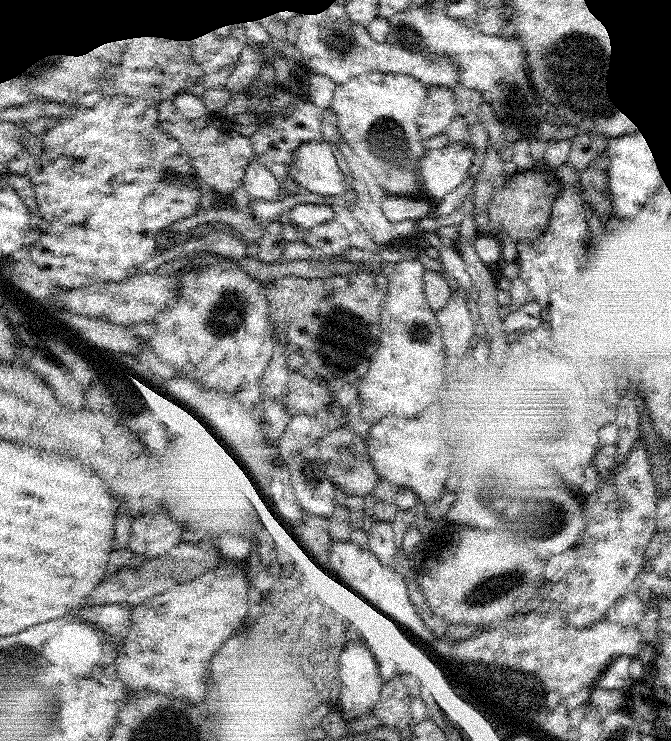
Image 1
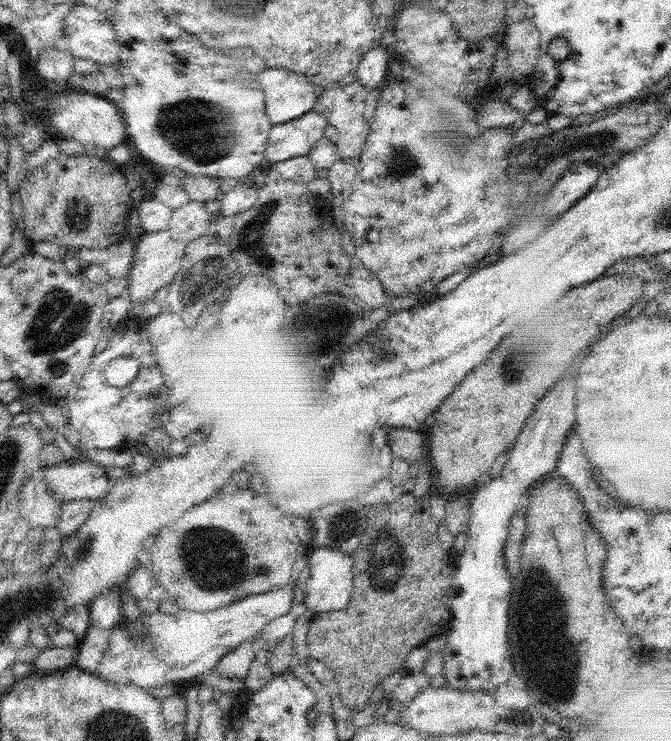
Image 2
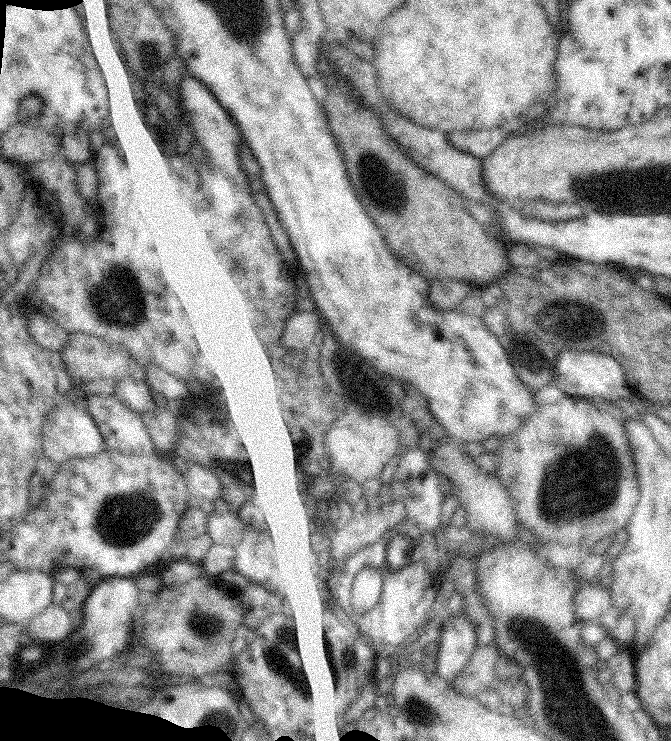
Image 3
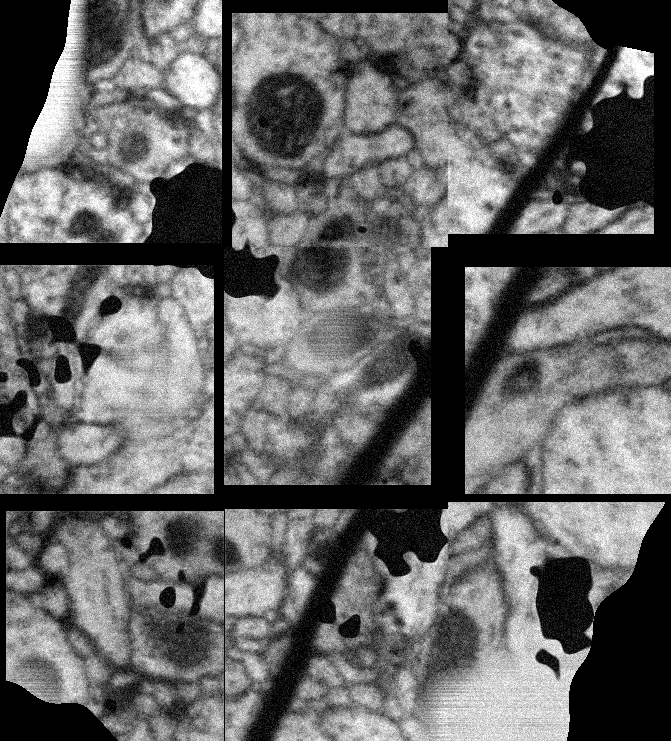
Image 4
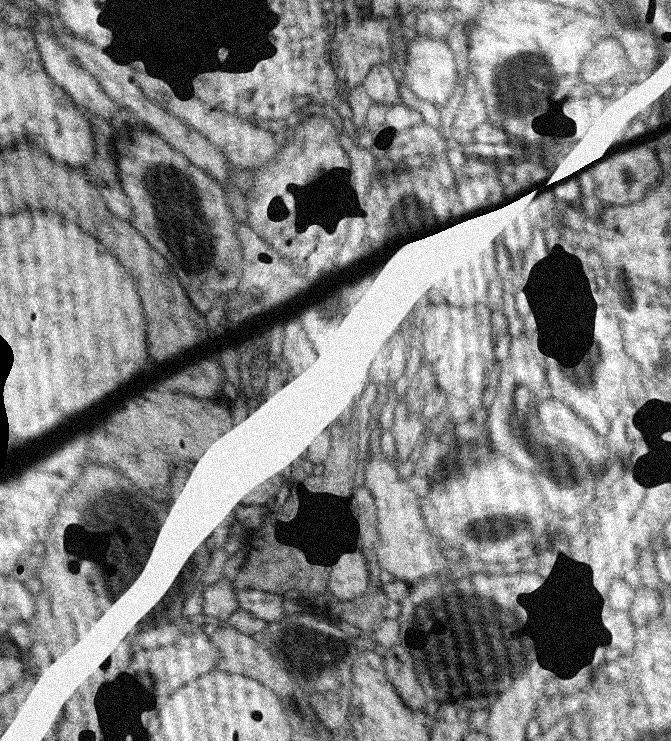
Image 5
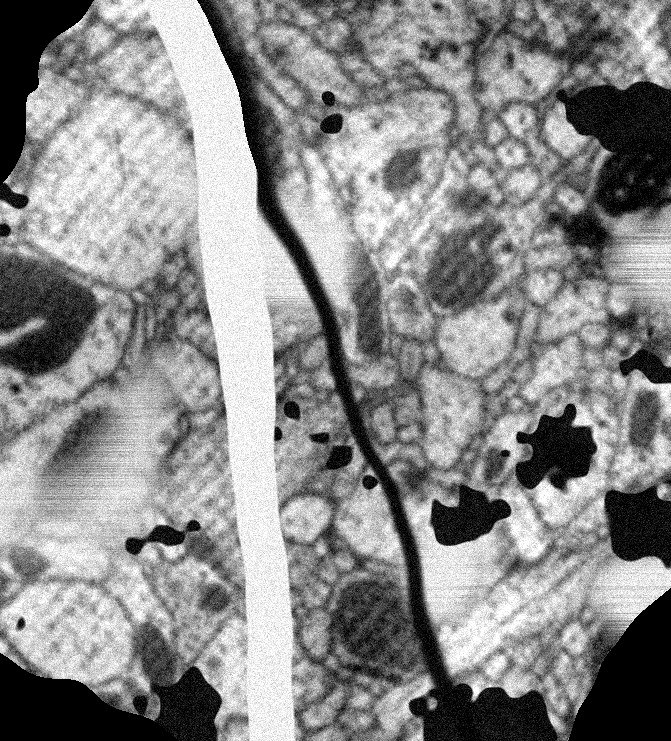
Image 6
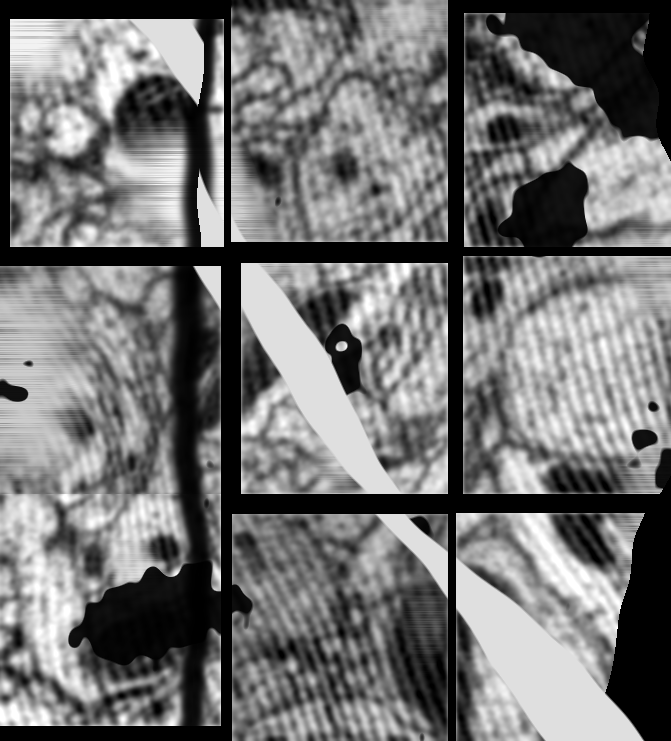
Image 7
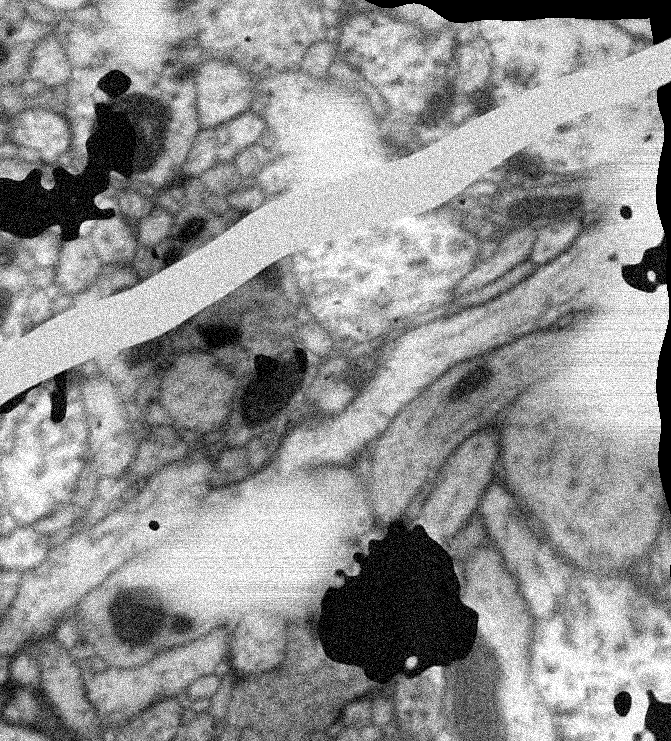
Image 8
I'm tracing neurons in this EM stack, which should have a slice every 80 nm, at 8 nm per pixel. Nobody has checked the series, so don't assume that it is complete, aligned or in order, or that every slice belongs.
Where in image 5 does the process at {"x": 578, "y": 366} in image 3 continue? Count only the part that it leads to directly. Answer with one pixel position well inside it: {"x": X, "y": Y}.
{"x": 349, "y": 577}

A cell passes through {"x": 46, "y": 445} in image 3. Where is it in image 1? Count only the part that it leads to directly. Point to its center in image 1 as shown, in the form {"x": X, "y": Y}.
{"x": 316, "y": 169}

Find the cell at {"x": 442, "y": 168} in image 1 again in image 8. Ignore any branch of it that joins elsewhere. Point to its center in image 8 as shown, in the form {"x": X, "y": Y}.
{"x": 41, "y": 129}

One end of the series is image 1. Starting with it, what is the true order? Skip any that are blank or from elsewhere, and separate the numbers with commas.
1, 5, 6, 7, 4, 8, 2, 3

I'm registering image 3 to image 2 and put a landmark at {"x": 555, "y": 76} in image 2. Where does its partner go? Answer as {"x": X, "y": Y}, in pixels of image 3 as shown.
{"x": 58, "y": 111}

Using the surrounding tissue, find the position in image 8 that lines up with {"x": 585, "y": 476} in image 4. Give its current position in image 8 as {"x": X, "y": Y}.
{"x": 543, "y": 440}

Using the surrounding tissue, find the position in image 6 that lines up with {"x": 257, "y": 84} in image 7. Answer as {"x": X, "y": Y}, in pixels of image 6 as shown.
{"x": 528, "y": 133}

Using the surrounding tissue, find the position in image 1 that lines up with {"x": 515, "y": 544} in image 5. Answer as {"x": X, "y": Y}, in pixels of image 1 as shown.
{"x": 507, "y": 600}

